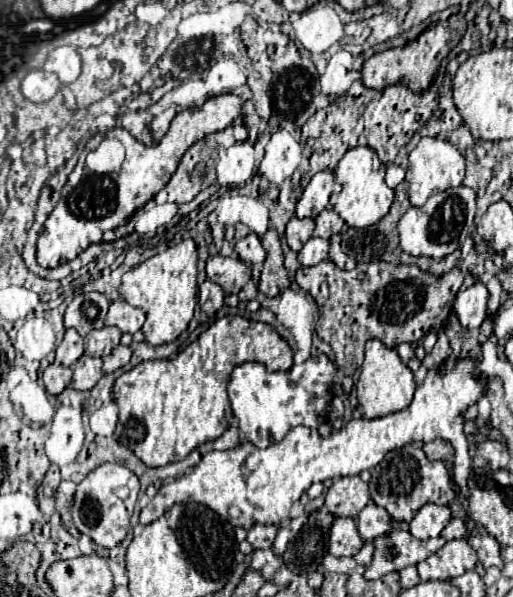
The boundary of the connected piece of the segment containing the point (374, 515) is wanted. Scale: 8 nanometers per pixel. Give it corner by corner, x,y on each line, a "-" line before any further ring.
374,502
366,504
366,508
358,514
356,518
356,524
358,524
358,532
360,536
370,542
374,540
376,536
382,536
390,530
392,526
392,518
388,516
388,512
382,508
382,506
376,506

